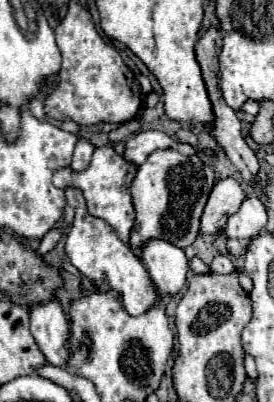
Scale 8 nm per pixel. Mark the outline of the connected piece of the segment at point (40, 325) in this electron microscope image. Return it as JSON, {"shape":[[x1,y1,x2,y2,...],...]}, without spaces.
{"shape":[[56,298,30,310,30,332,46,356,46,362,58,368,66,368,70,358,70,350,66,348,70,324]]}

